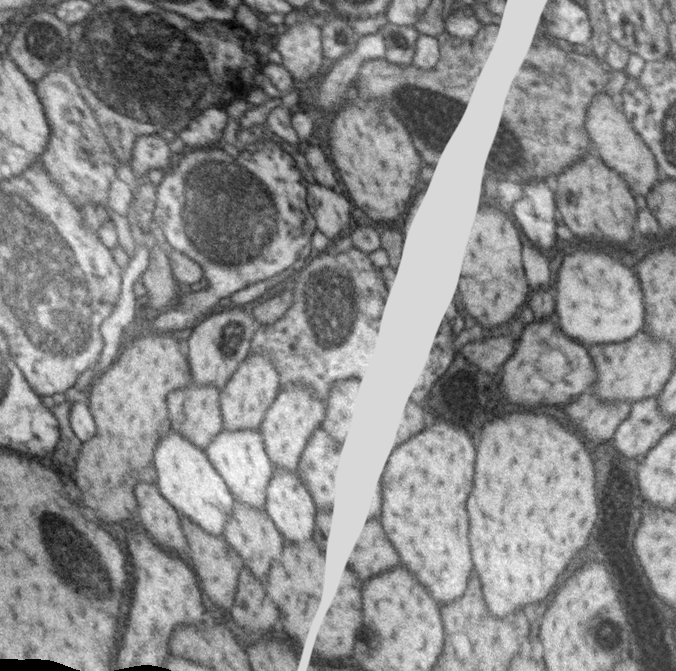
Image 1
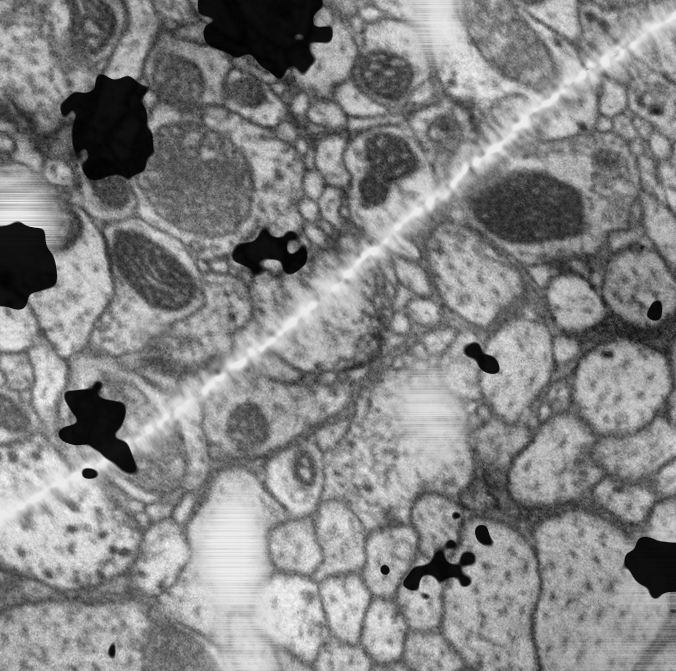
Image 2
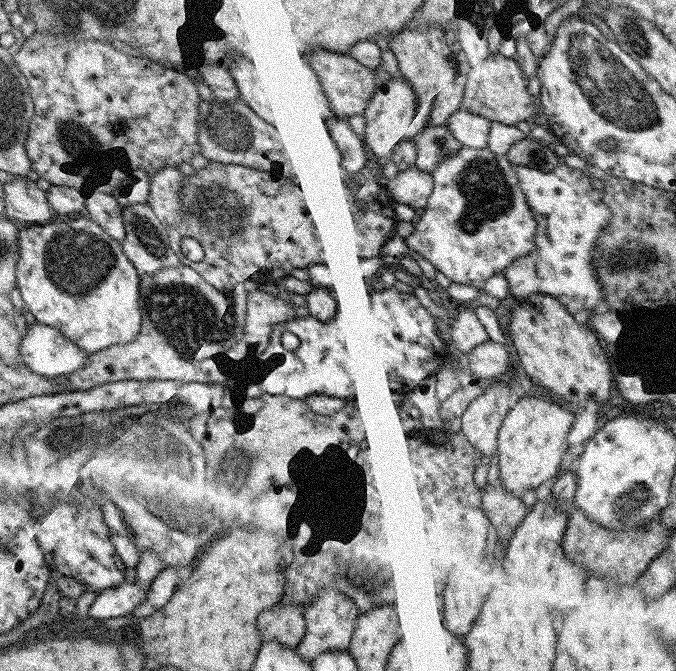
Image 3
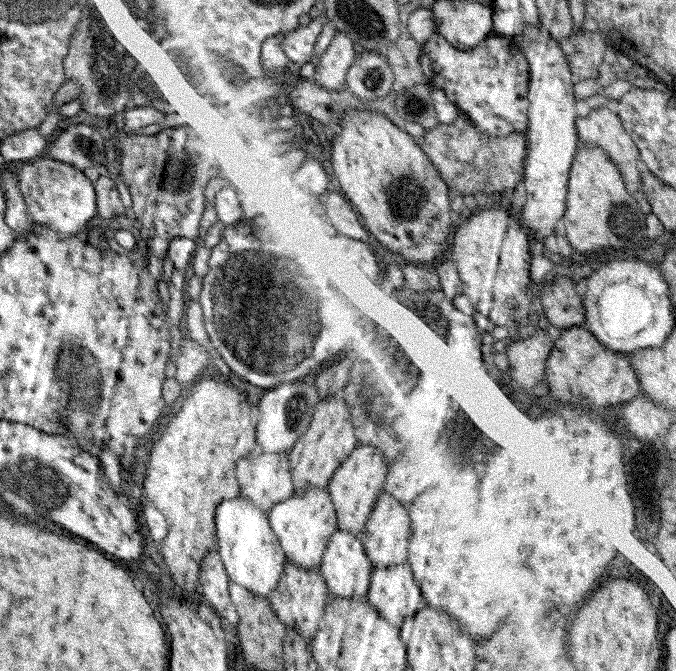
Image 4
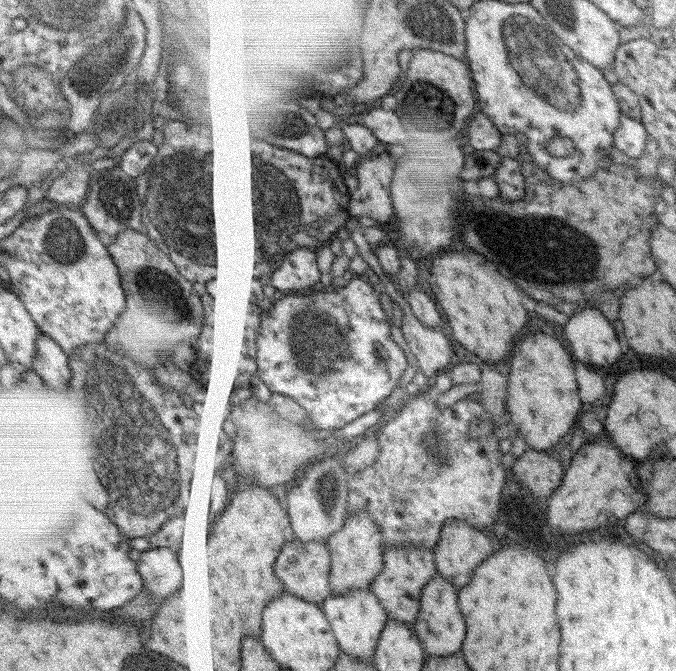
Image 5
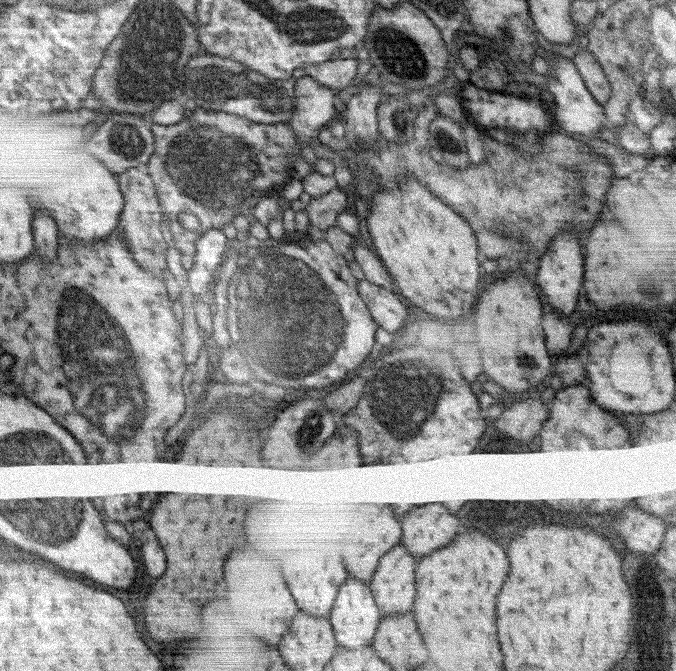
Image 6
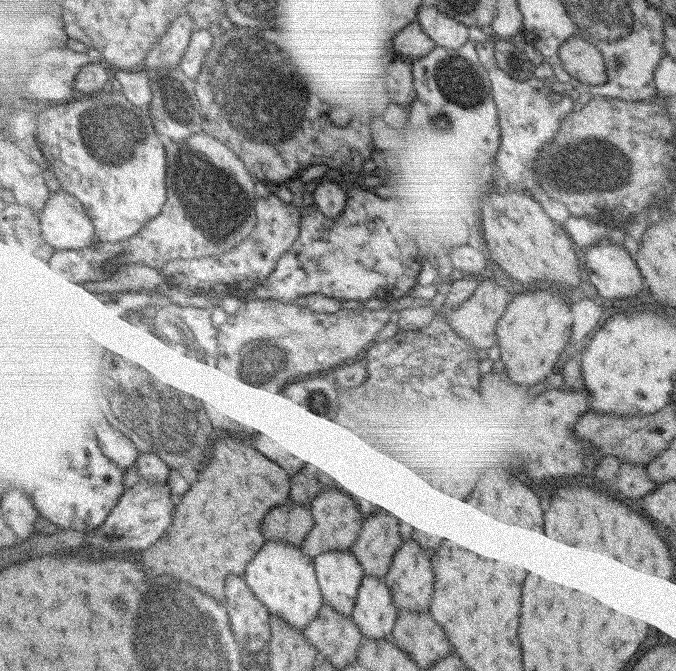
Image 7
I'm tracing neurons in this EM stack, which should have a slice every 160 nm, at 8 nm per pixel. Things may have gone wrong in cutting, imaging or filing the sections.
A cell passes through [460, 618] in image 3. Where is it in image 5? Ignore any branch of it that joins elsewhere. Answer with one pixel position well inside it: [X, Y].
[461, 546]

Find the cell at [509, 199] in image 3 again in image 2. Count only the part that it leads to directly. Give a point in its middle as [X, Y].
[391, 187]

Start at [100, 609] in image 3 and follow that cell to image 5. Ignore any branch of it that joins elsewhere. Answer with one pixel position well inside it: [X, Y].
[163, 573]

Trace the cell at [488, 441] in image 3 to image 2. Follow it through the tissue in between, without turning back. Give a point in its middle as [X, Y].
[459, 366]

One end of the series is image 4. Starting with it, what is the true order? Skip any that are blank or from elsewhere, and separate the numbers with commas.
4, 6, 1, 5, 2, 7, 3

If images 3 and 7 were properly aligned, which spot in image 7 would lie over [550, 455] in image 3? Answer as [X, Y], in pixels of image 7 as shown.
[541, 364]

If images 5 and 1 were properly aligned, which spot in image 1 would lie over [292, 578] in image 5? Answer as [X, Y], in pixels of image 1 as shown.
[180, 441]

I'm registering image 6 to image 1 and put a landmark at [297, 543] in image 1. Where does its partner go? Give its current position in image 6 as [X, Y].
[348, 670]

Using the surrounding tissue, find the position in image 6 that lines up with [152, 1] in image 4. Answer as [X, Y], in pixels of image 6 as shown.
[181, 10]

